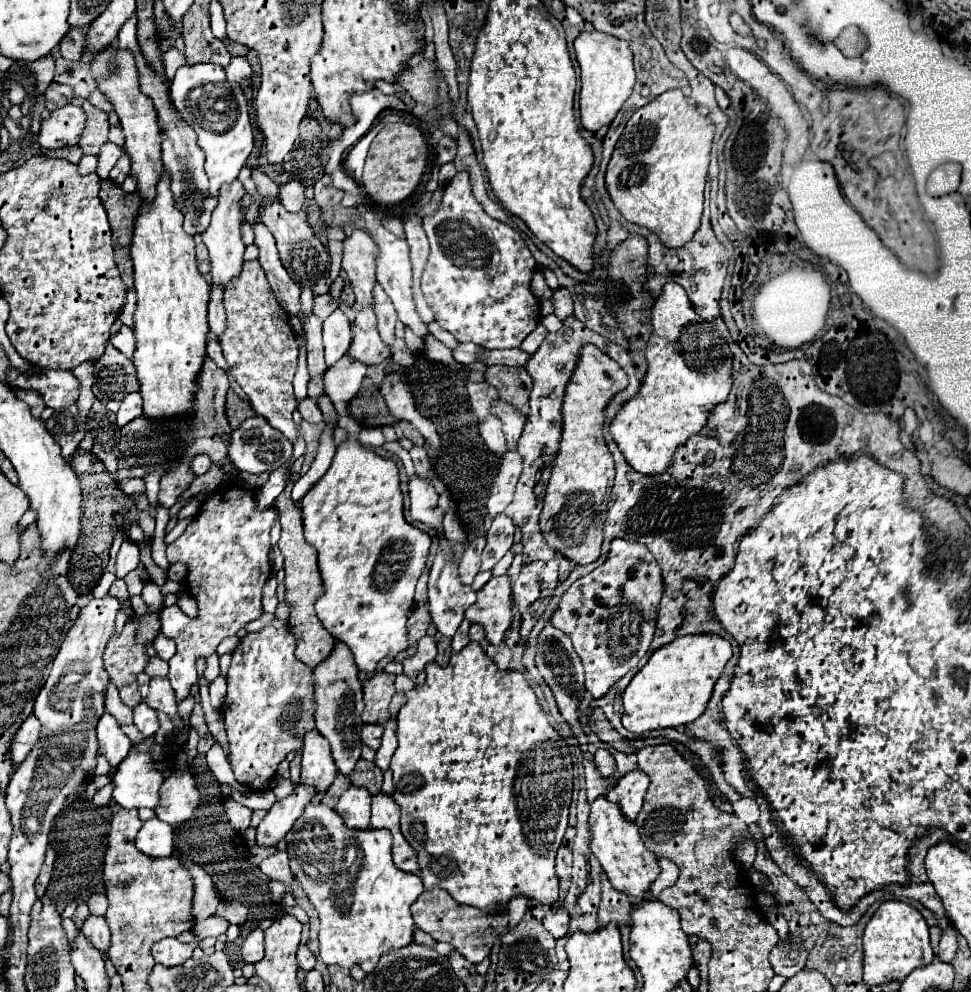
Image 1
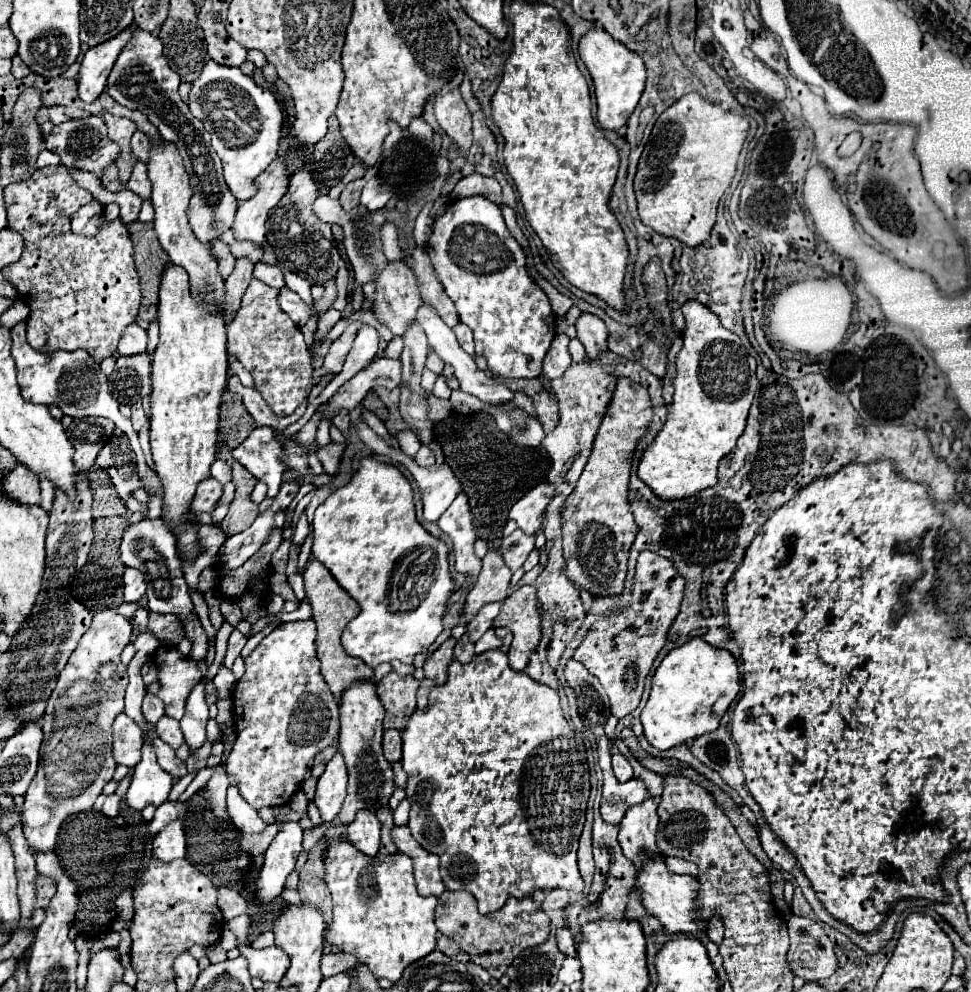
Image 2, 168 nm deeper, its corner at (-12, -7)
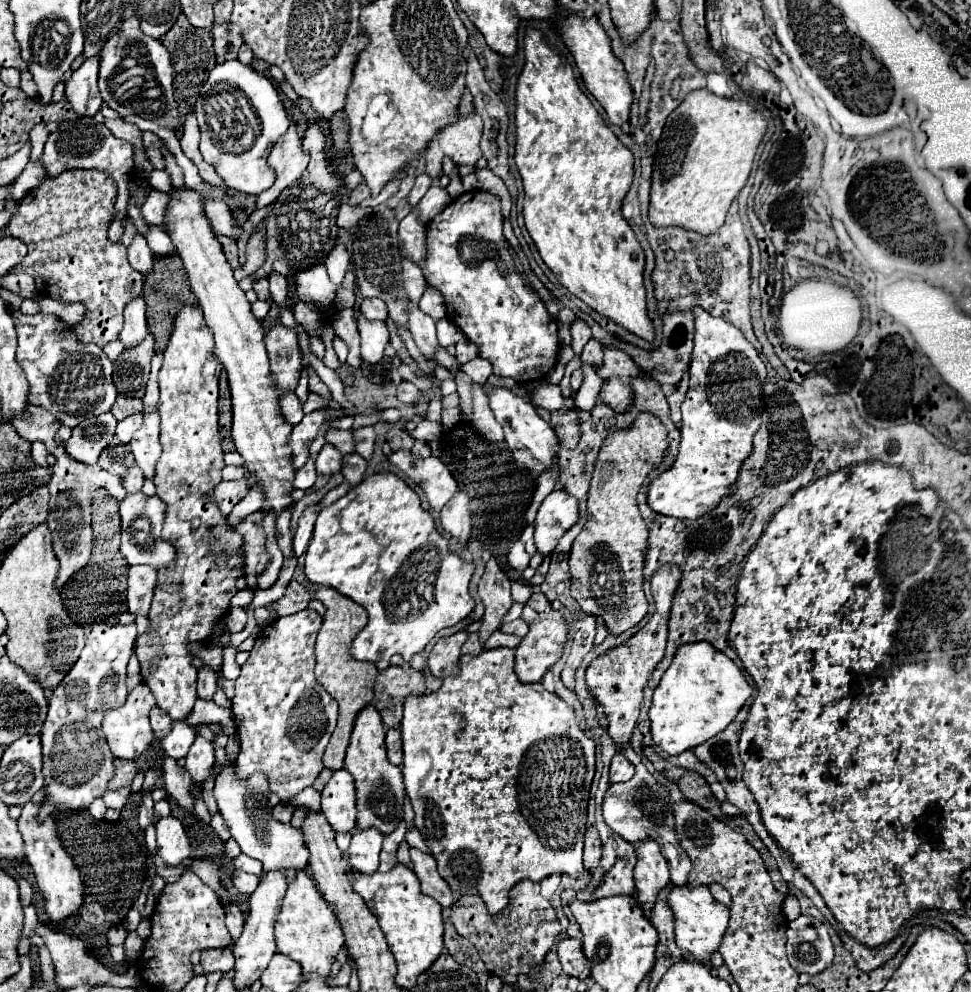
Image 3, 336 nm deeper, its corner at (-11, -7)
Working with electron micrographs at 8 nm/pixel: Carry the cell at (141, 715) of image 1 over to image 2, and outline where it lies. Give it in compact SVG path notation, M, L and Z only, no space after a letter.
M163 715L157 723L155 723L155 731L157 735L173 749L177 749L181 743L183 743L183 733L181 733L181 727L179 727L179 721Z

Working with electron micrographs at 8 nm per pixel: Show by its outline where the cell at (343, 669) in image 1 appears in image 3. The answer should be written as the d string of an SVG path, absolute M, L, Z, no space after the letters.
M374 705L364 707L356 717L356 725L344 761L344 767L356 781L356 797L358 797L356 829L376 827L382 835L390 835L402 821L404 797L406 797L402 769L398 765L390 765L390 761L386 759L386 745L384 745L386 729L388 727L382 723L380 713L374 709Z

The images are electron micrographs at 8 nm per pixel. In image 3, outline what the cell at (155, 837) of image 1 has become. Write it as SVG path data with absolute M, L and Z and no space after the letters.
M162 817L156 823L158 831L158 847L156 853L168 865L180 865L190 855L190 839L182 827L182 822L176 817Z

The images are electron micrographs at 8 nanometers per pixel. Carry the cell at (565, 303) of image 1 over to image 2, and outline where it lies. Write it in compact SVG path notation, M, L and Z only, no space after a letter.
M581 313L575 323L575 329L577 339L583 343L589 359L595 359L601 351L607 349L607 327L597 315Z

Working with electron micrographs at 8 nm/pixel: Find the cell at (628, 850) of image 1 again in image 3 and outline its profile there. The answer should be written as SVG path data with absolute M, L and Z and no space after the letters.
M688 885L684 887L674 887L668 895L668 905L674 911L676 917L676 945L690 955L692 959L708 965L712 959L712 953L716 953L720 949L724 931L728 929L728 919L730 919L730 909L722 903L718 903L712 893L708 891L708 887L696 887L690 889Z

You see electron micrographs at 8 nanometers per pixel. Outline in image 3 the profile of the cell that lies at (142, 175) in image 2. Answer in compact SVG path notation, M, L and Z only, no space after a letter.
M150 189L146 203L142 205L142 215L148 225L160 227L164 231L164 211L168 207L168 193L160 193Z

